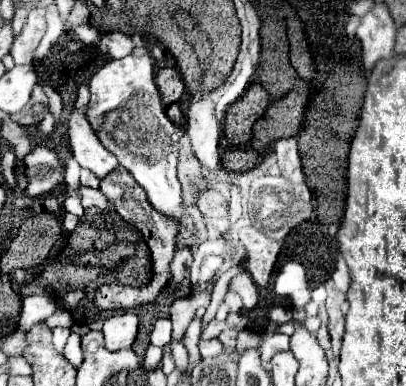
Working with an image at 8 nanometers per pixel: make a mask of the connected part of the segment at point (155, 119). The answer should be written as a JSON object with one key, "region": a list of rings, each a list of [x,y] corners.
{"region":[[[127,55],[123,59],[107,61],[91,79],[91,101],[87,117],[99,141],[115,153],[117,161],[145,189],[151,207],[179,225],[175,237],[177,249],[193,251],[199,243],[197,229],[181,203],[181,185],[175,175],[179,131],[165,115],[165,107],[155,85],[151,55]]]}

